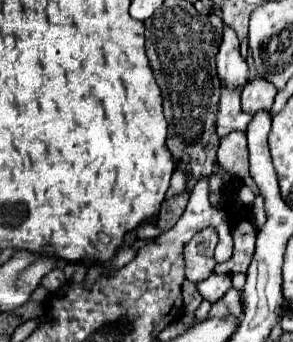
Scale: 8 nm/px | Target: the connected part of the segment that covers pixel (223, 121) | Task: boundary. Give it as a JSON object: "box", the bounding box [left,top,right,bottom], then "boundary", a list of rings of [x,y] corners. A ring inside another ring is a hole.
{"box":[216,88,252,138],"boundary":[[[222,88],[222,98],[218,106],[218,130],[216,130],[218,138],[224,138],[234,130],[246,132],[250,120],[252,116],[240,108],[240,94]]]}

